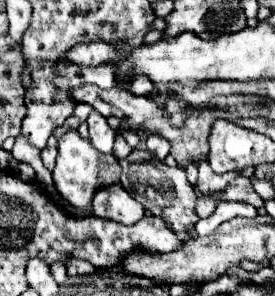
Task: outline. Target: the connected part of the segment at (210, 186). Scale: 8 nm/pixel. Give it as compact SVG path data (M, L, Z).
M202 156L200 158L200 164L198 164L197 187L200 188L200 192L204 192L204 194L216 192L216 190L224 188L224 186L229 184L230 180L236 176L236 172L227 172L222 175L214 174L210 164L208 164L208 158Z

